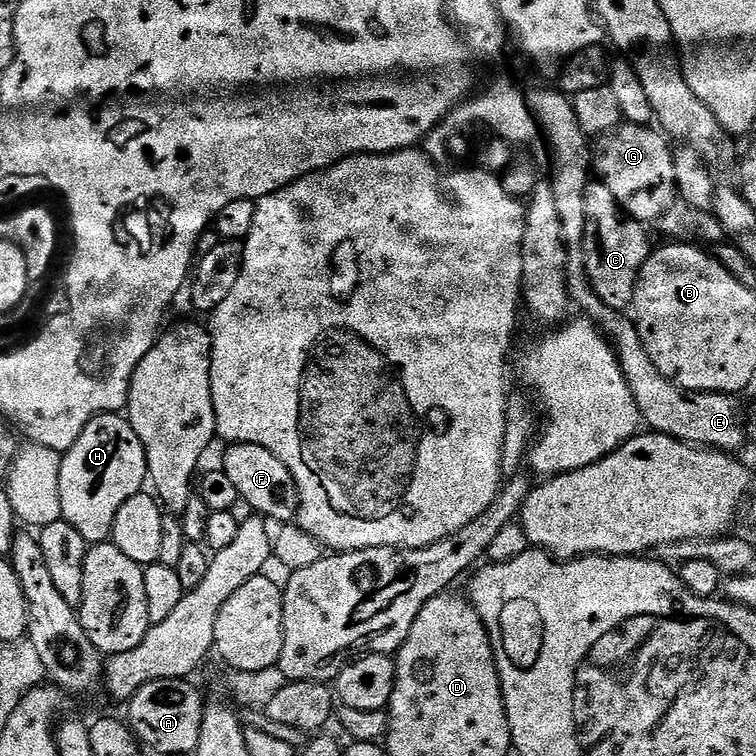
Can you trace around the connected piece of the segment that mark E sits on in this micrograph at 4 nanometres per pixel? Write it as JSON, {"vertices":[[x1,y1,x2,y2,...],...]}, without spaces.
{"vertices":[[559,87,553,88,532,88,527,89,528,109,532,111,536,118,539,131,542,136,548,139,548,148,552,151,552,177,550,183,554,190,554,198,557,199,558,218,562,218,562,238,568,247,568,294,573,305,581,308,583,315,591,320,605,336,608,343,616,352,616,357,620,363,622,374,630,386,630,394,634,394,634,402,640,411,640,419,645,425,648,424,653,433,669,436,675,440,680,440,683,444,691,444,709,450,719,450,729,454,739,453,739,448,743,446,744,439,750,436,748,431,749,413,744,413,744,404,741,397,727,392,687,392,680,388,670,378,666,378,650,362,650,354,646,354,646,346,642,346,642,338,636,329,635,319,628,320,623,311,606,306,602,298,598,298,596,291,592,289,592,284,588,281,588,271,586,270,586,258,584,257,584,235,586,234,586,186,590,182,590,177,594,172,594,148,590,143,588,133,582,130,578,120,578,114,574,112,571,99]]}

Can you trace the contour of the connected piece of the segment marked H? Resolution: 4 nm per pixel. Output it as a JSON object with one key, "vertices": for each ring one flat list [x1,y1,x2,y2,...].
{"vertices":[[101,412,94,416,92,421,78,434,78,442,70,446,68,452,60,458,60,473,58,474,58,490,62,498,62,518,82,534,82,538,89,546,103,544,112,535,114,518,118,518,118,510,130,502,145,487,148,480,148,467,146,466,146,450,134,434,130,422,123,415,115,412]]}

